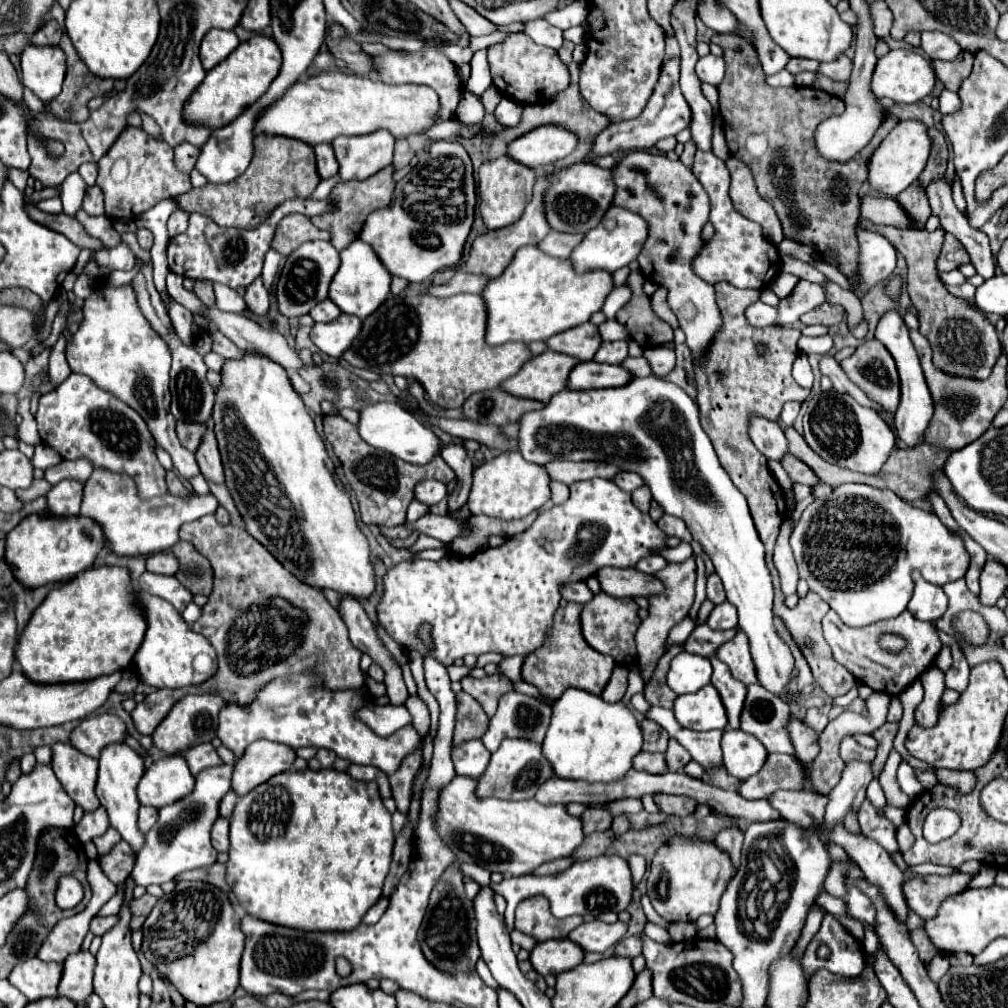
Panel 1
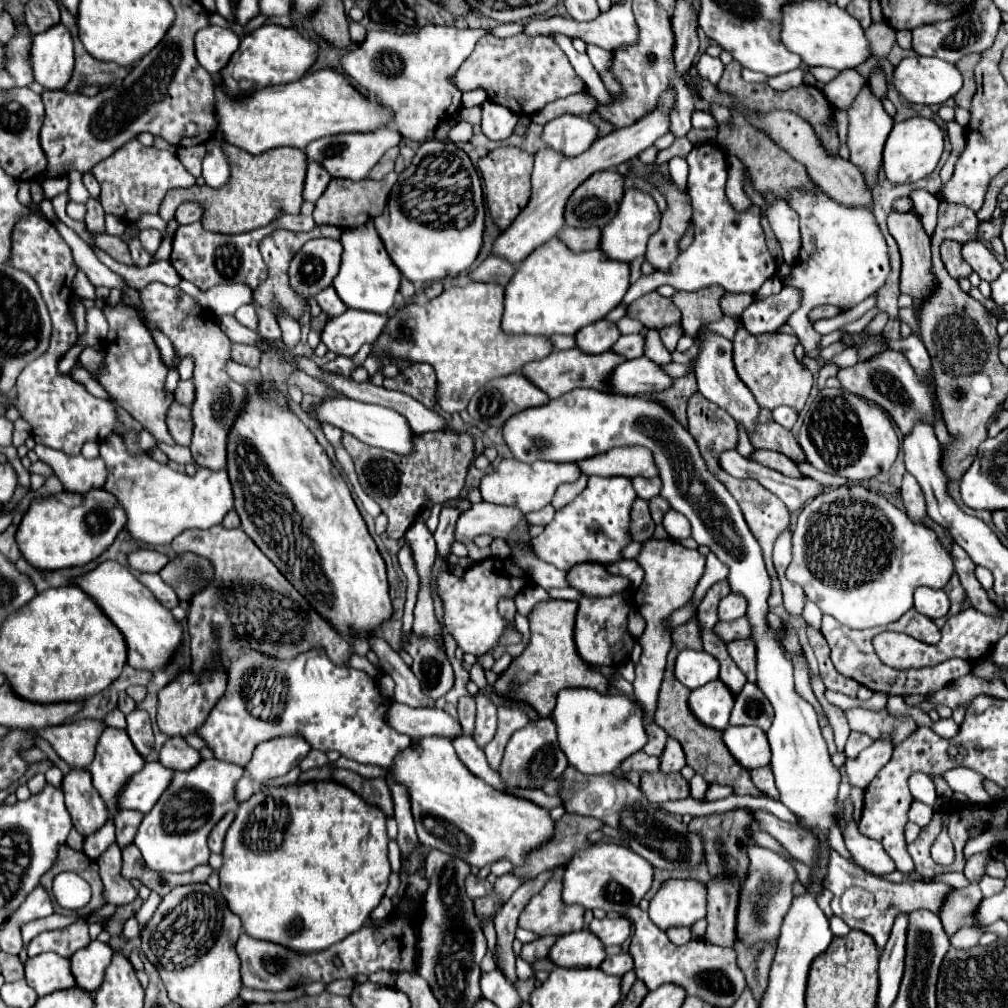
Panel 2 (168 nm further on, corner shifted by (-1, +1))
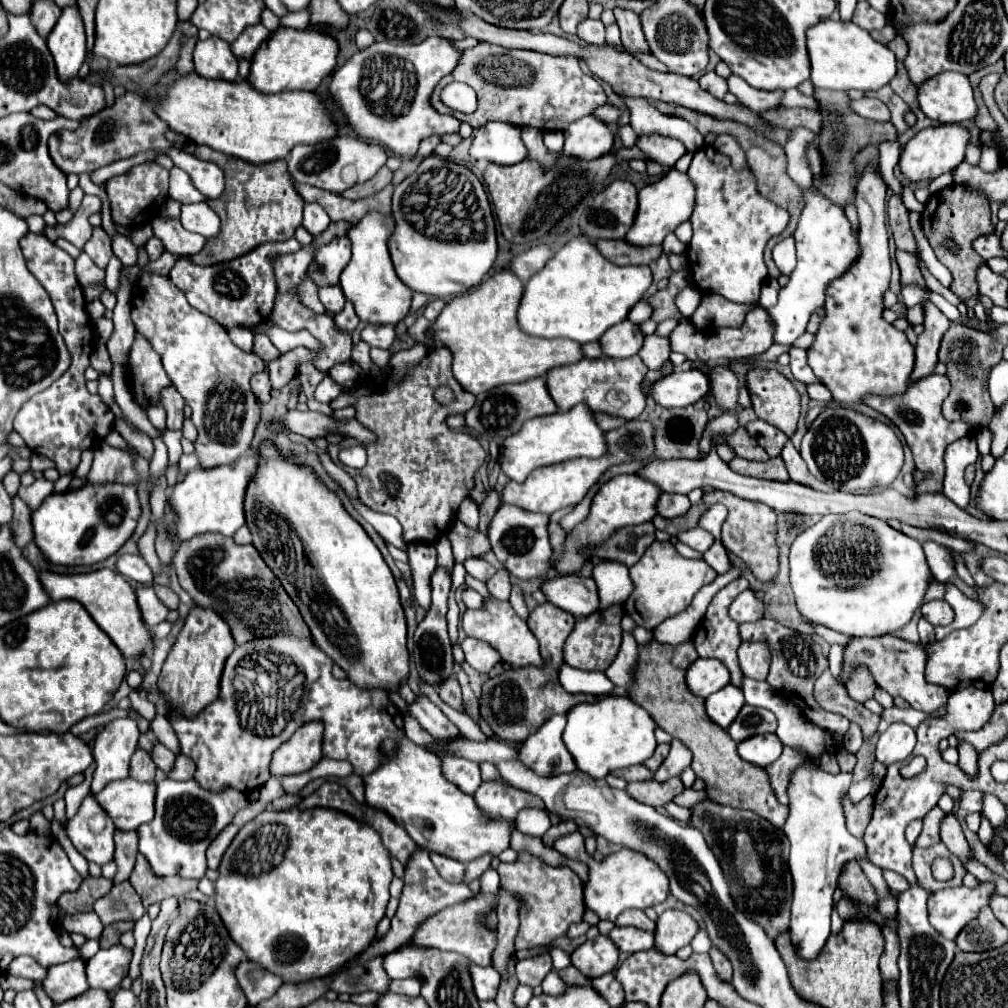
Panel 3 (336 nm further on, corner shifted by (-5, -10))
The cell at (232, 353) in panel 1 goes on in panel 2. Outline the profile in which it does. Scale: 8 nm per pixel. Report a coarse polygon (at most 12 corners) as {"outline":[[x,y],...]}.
{"outline":[[231,343],[233,361],[257,367],[261,353],[255,345]]}

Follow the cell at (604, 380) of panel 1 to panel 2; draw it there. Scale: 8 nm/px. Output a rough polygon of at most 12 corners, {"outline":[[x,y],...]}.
{"outline":[[645,357],[623,361],[609,389],[643,395],[667,389],[671,379]]}

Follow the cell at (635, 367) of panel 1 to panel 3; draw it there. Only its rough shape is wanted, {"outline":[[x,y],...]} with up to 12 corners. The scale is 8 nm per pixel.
{"outline":[[775,278],[765,280],[759,306],[771,308],[777,302],[780,285]]}

